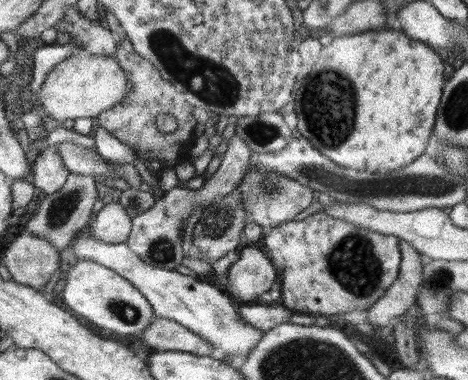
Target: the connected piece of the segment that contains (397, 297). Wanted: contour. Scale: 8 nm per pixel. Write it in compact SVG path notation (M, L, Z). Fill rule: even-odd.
M399 238L401 252L397 279L385 290L383 296L367 312L367 321L374 327L394 324L407 310L416 310L423 264L420 253Z

